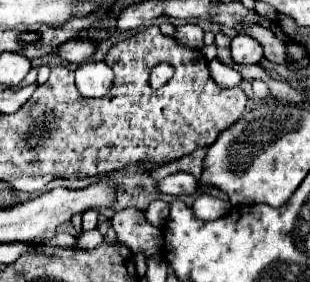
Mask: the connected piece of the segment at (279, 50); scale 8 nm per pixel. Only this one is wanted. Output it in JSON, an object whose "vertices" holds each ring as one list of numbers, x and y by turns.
{"vertices":[[236,25,236,29,242,29,244,33,250,33,252,37,256,37,260,41,260,45,264,47,268,61,290,63,290,57,286,53,286,43,282,39,278,39,270,29,264,29,260,25]]}

